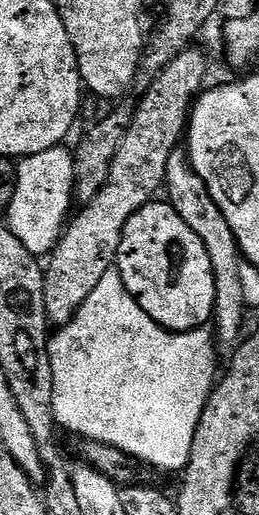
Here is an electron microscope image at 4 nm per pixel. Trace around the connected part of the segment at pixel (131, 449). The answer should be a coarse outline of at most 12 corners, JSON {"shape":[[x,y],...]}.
{"shape":[[116,268],[49,339],[79,439],[185,471],[209,329],[166,330]]}

